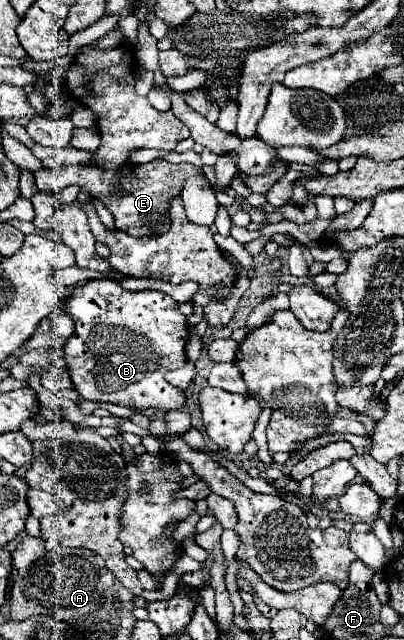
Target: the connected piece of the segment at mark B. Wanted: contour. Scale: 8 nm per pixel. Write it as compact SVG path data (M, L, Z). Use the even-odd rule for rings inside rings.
M92 279L86 285L74 289L66 301L66 311L74 319L76 331L68 339L66 367L70 371L76 391L88 401L106 401L132 409L142 407L162 407L162 409L188 409L186 393L170 385L164 375L186 367L186 341L188 341L188 323L186 315L176 309L176 301L158 291L126 291L112 279Z

